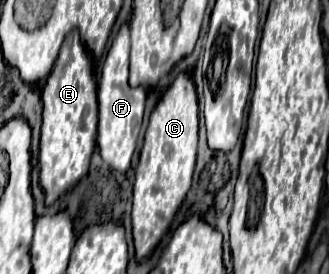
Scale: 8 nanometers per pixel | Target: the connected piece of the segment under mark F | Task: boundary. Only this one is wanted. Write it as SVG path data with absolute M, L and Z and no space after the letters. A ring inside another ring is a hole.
M124 24L108 50L102 68L102 78L98 82L98 112L100 112L98 150L102 160L118 172L126 172L130 168L142 126L144 102L146 102L146 88L132 88L128 84L128 56L130 56L130 30L128 24Z

